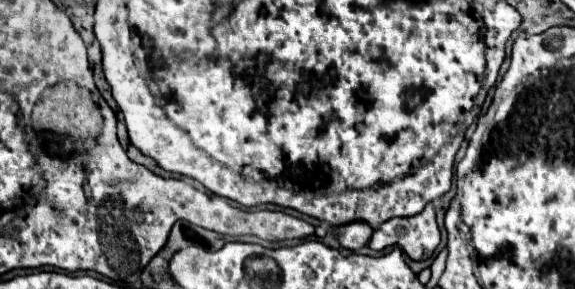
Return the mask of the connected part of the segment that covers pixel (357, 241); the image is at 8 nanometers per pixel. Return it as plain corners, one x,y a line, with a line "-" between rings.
352,221
352,223
346,223
340,227
338,241
342,247
358,251
368,245
368,239
372,237
372,233
374,233
374,229
368,227
364,221

